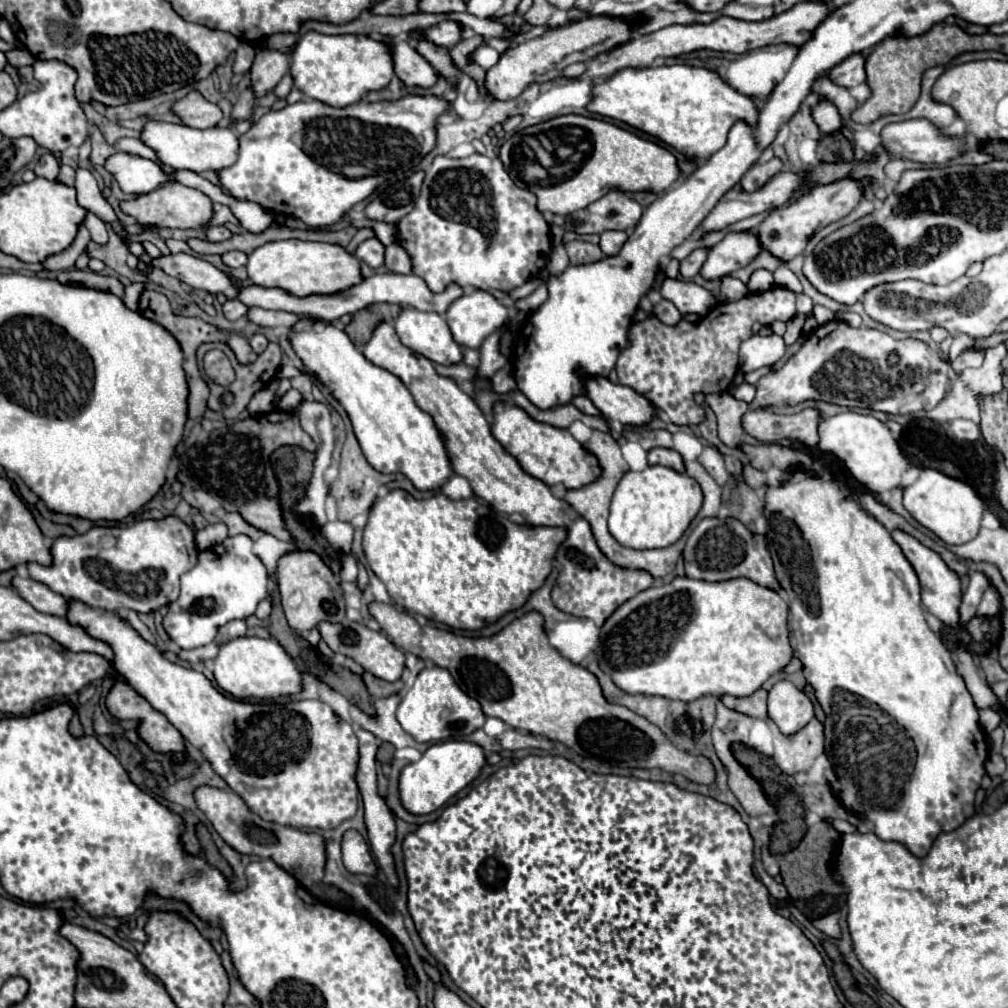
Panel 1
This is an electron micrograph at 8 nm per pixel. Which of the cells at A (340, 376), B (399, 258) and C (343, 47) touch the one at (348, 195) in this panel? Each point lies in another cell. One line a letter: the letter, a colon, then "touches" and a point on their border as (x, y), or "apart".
A: apart
B: apart
C: touches (332, 106)

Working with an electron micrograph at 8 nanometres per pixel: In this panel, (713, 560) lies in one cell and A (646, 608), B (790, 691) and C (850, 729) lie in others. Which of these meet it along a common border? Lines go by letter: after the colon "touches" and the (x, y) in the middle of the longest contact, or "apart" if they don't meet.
A: touches (735, 578)
B: apart
C: touches (773, 564)

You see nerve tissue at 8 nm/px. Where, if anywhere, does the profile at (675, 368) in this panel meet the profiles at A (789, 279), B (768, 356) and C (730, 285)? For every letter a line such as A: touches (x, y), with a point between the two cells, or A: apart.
A: touches (786, 288)
B: touches (738, 351)
C: touches (734, 301)

